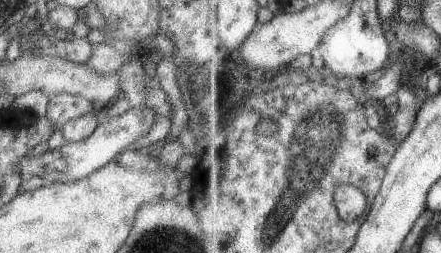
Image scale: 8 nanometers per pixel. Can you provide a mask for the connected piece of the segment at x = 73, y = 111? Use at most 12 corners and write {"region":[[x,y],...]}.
{"region":[[77,94],[48,96],[45,117],[58,127],[90,113]]}

